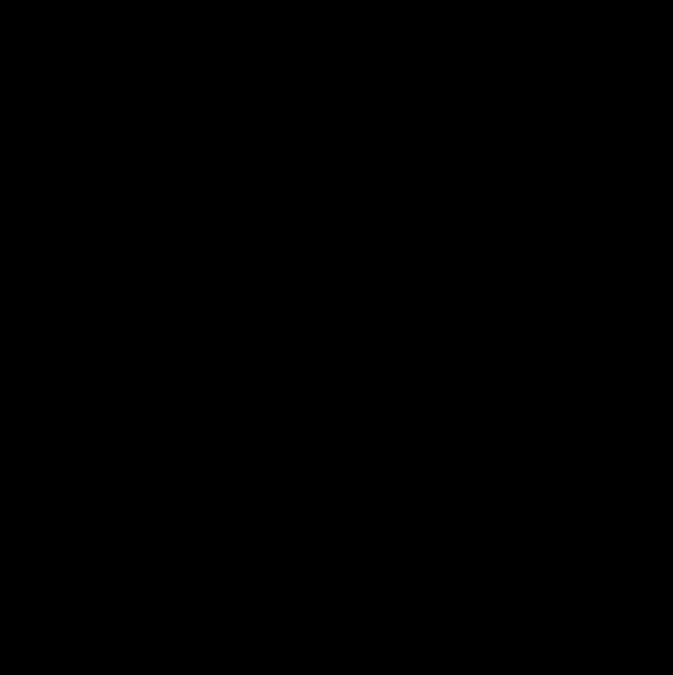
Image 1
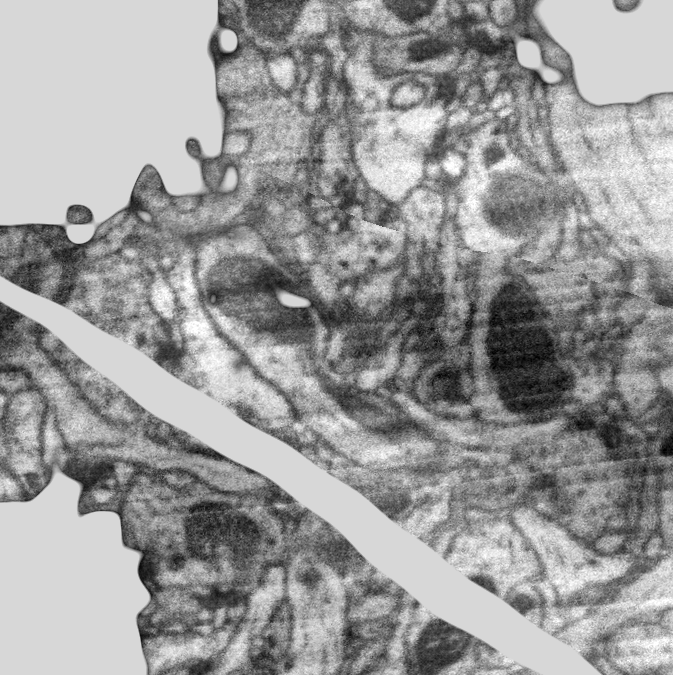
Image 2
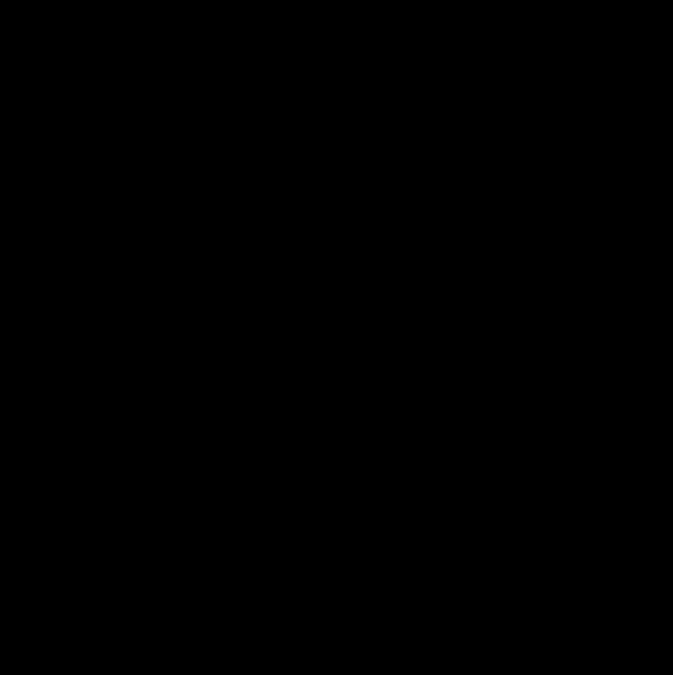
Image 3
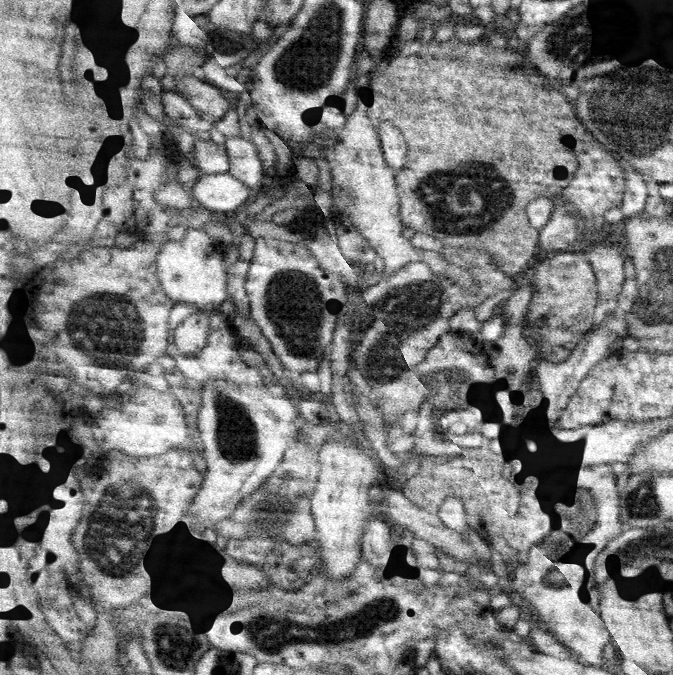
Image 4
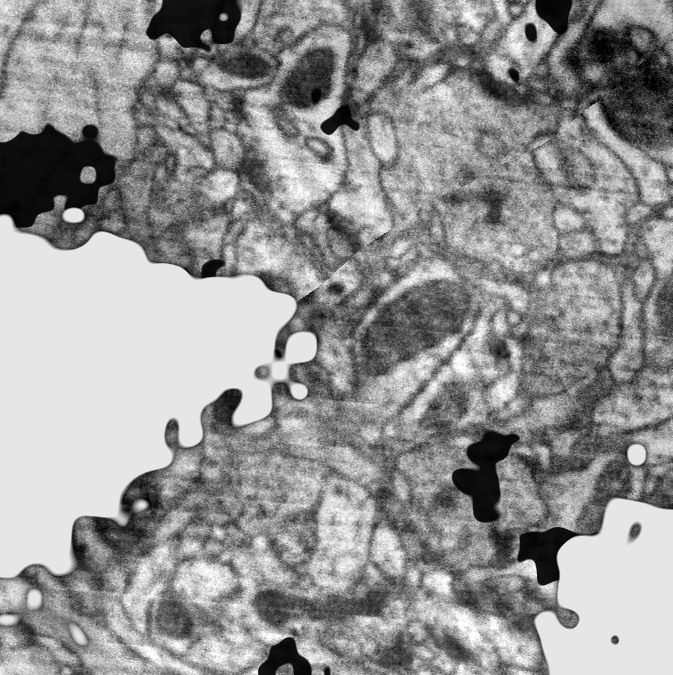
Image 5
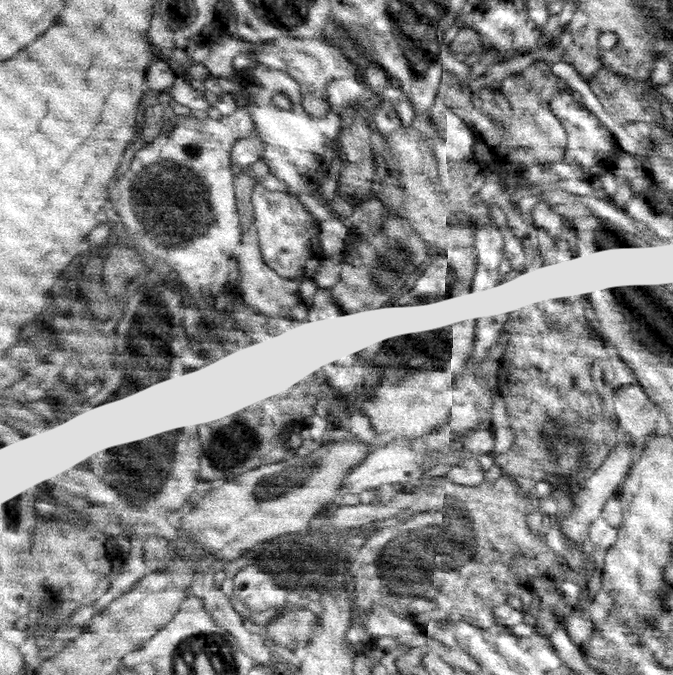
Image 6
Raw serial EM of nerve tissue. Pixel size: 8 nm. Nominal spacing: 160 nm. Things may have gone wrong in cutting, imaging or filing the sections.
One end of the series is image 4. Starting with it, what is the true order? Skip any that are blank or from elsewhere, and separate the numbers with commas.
4, 5, 2, 6

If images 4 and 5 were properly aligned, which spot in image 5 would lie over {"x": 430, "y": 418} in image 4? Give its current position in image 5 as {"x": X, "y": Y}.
{"x": 434, "y": 396}

